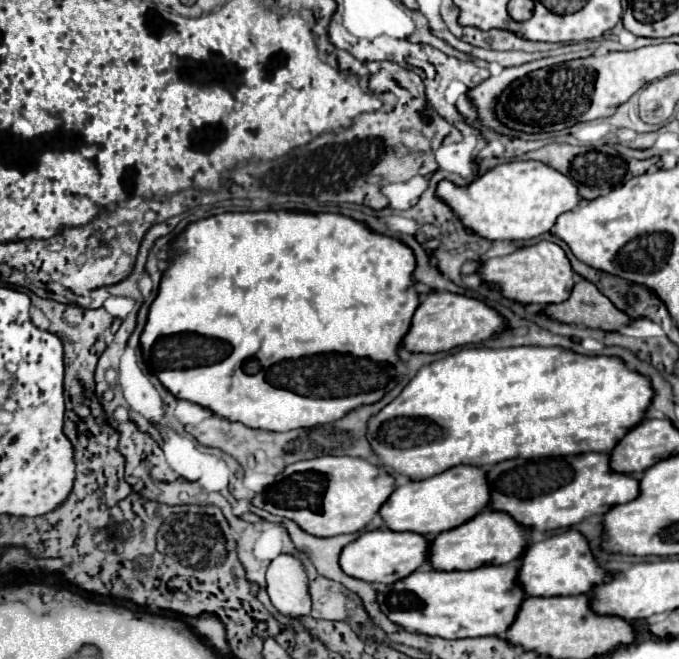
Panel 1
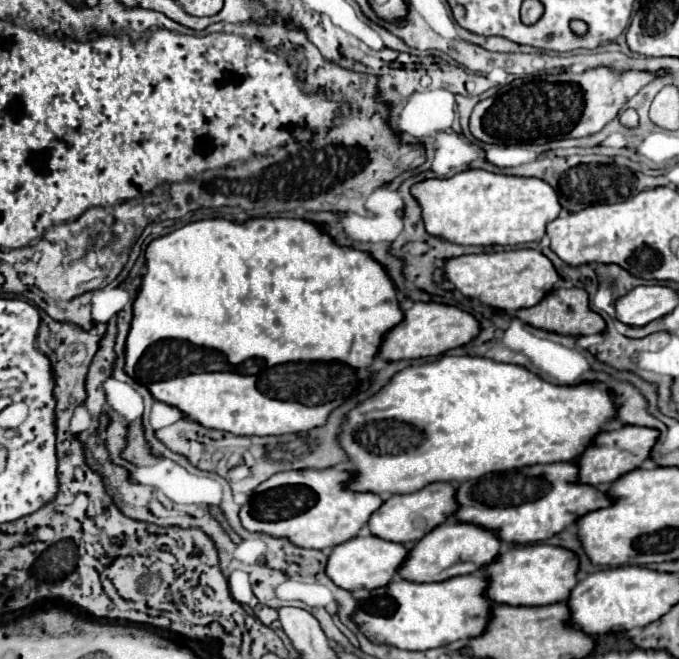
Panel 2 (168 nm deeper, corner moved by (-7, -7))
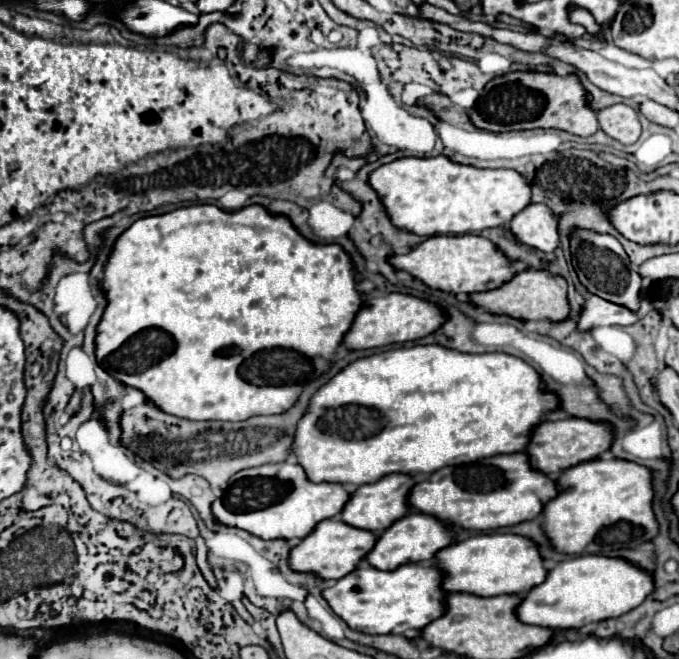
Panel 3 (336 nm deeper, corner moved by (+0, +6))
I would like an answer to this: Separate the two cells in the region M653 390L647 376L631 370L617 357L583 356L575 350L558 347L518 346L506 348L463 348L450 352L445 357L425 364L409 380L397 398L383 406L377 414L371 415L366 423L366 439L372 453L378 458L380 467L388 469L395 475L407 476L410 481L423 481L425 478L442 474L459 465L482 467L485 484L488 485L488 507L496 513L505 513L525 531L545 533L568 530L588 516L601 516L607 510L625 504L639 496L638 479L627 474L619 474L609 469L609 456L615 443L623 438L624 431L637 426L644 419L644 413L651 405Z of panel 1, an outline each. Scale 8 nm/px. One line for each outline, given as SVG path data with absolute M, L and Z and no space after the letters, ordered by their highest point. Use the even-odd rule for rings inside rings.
M518 346L506 348L463 348L450 352L445 357L425 364L409 380L397 398L383 406L377 414L371 415L366 423L366 439L372 453L378 458L380 467L388 469L395 475L407 476L410 481L423 481L425 478L442 474L459 465L489 467L505 460L516 458L538 459L543 457L563 457L589 452L608 453L615 448L615 443L623 438L624 431L637 426L644 419L644 413L651 405L653 390L647 376L631 370L617 357L583 356L575 350L558 347Z
M589 452L563 457L538 459L516 458L484 467L485 484L488 485L488 507L496 513L505 513L525 531L545 533L568 530L588 516L601 516L607 510L625 504L639 496L638 479L609 469L608 453Z

